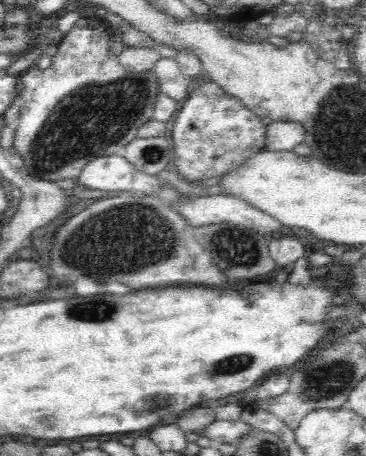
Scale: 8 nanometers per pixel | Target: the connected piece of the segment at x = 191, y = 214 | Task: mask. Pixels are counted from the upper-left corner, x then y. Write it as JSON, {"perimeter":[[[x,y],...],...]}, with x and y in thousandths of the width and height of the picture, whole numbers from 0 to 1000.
{"perimeter":[[[601,425],[536,432],[527,441],[497,445],[484,463],[516,482],[525,498],[607,487],[678,496],[721,518],[770,504],[770,491],[760,491],[749,478],[716,469],[656,436]]]}

